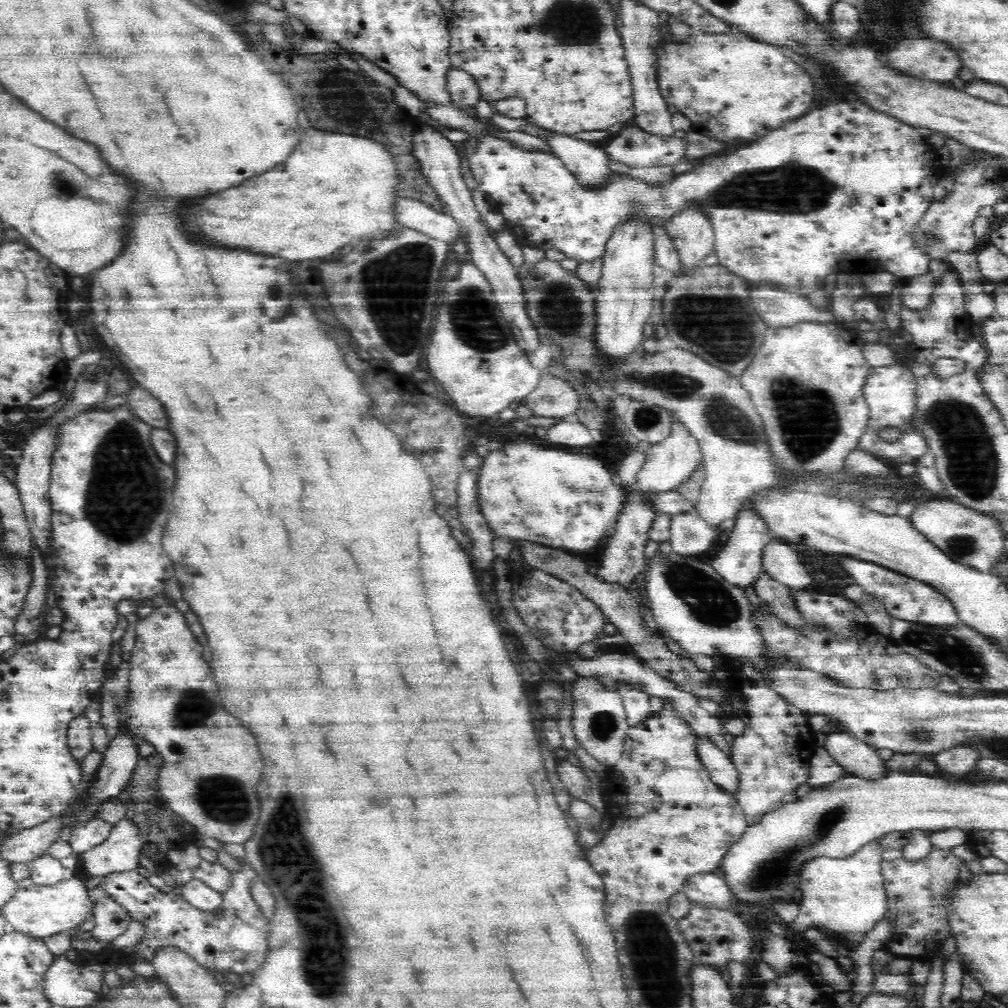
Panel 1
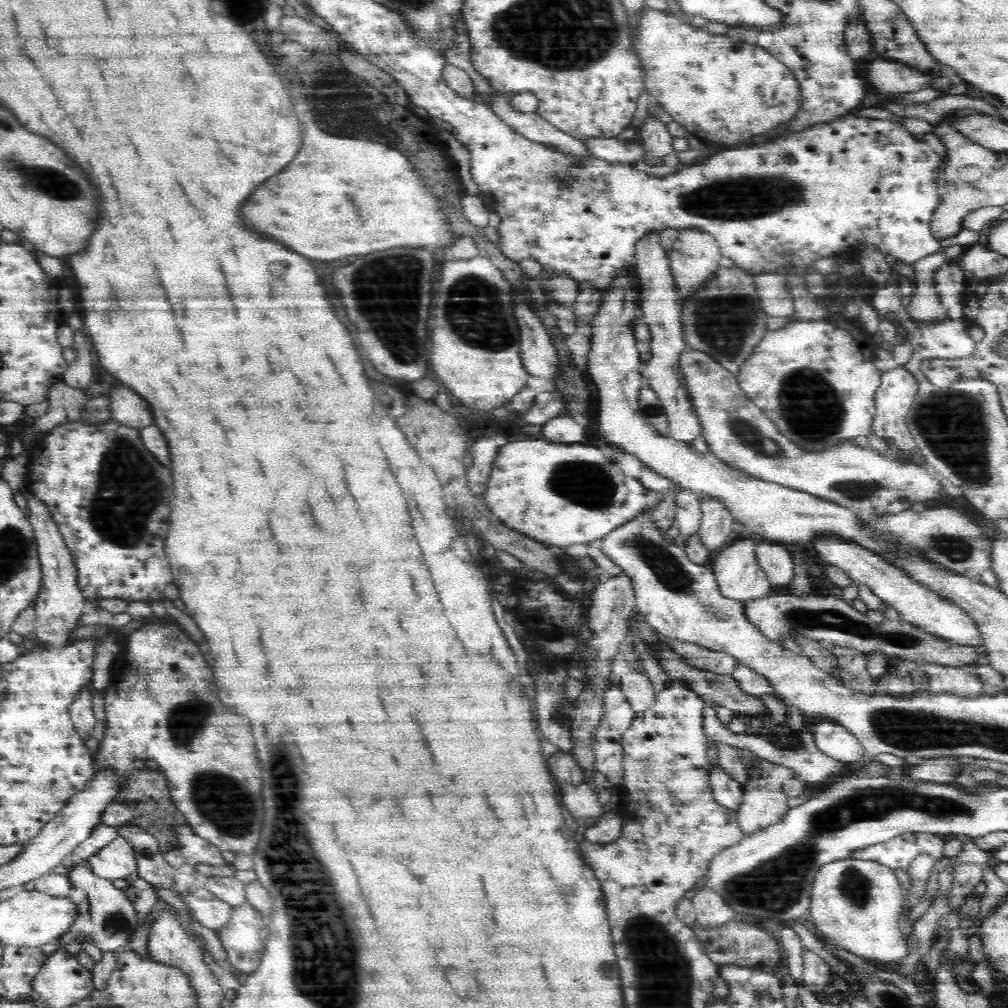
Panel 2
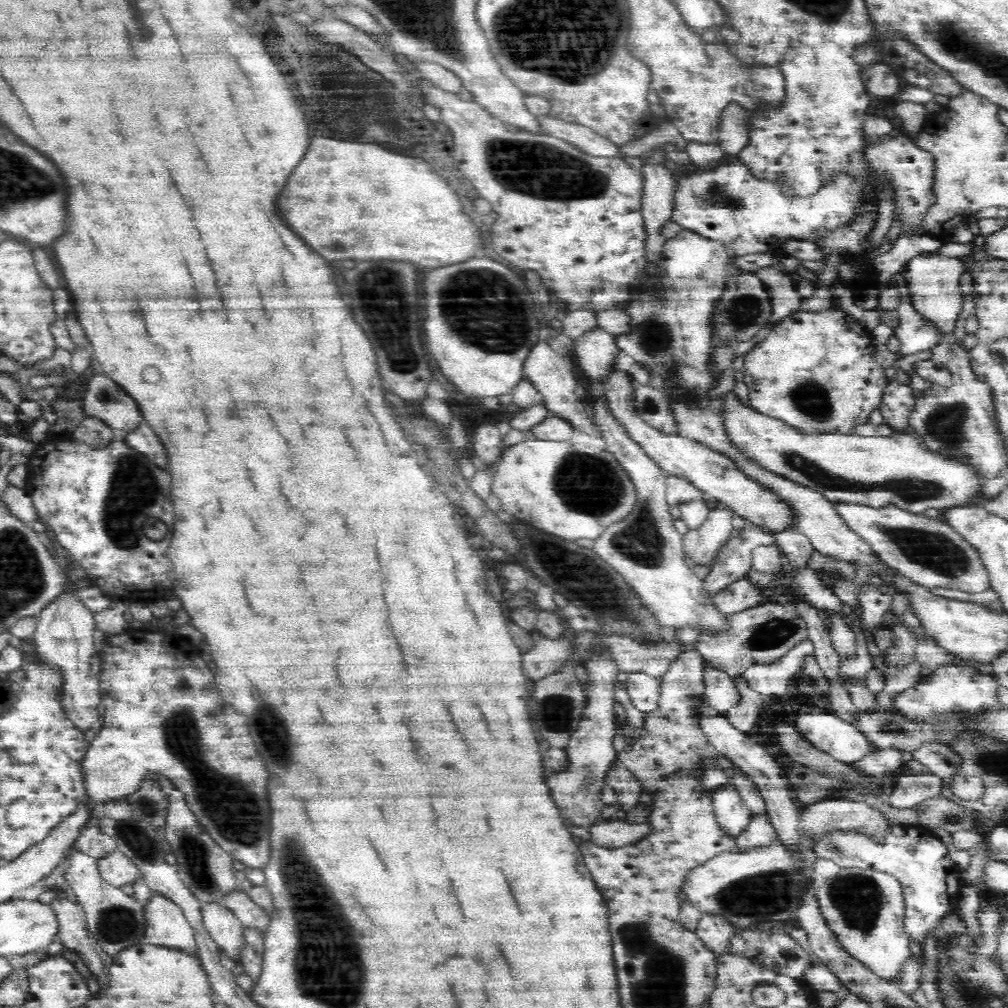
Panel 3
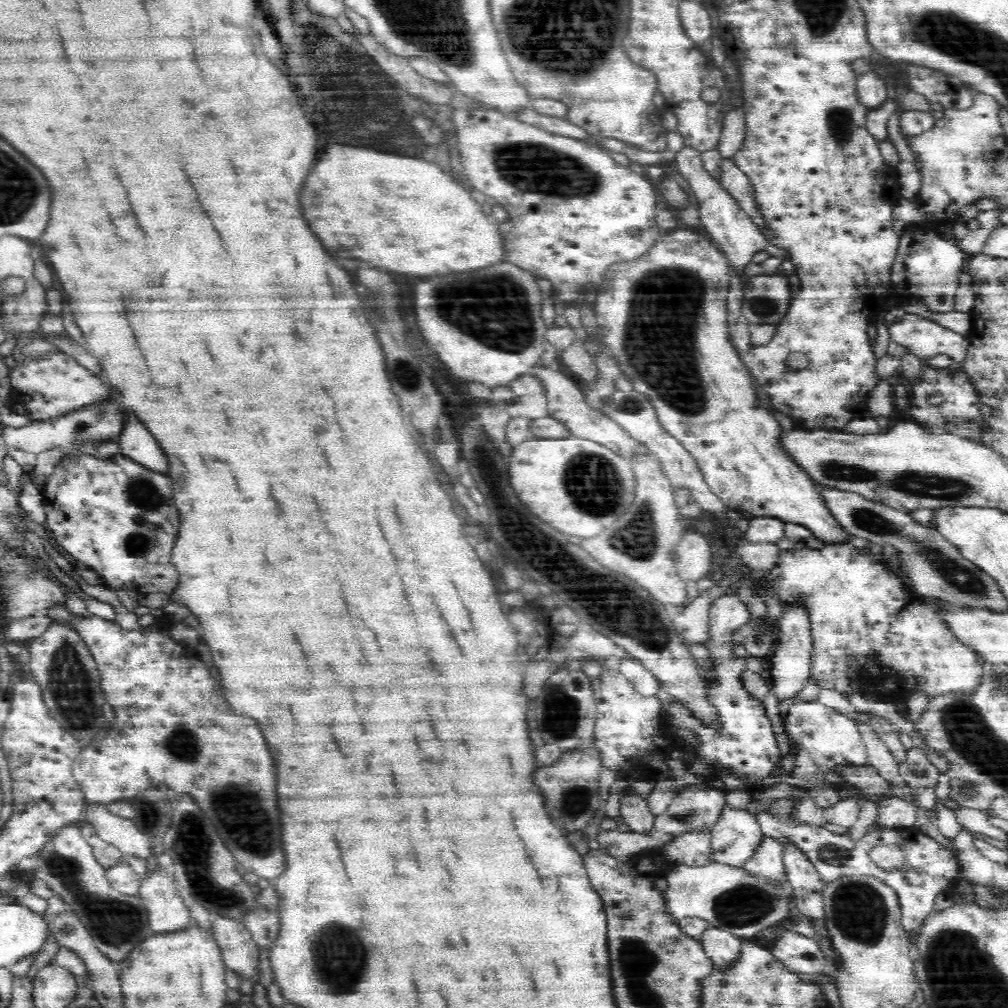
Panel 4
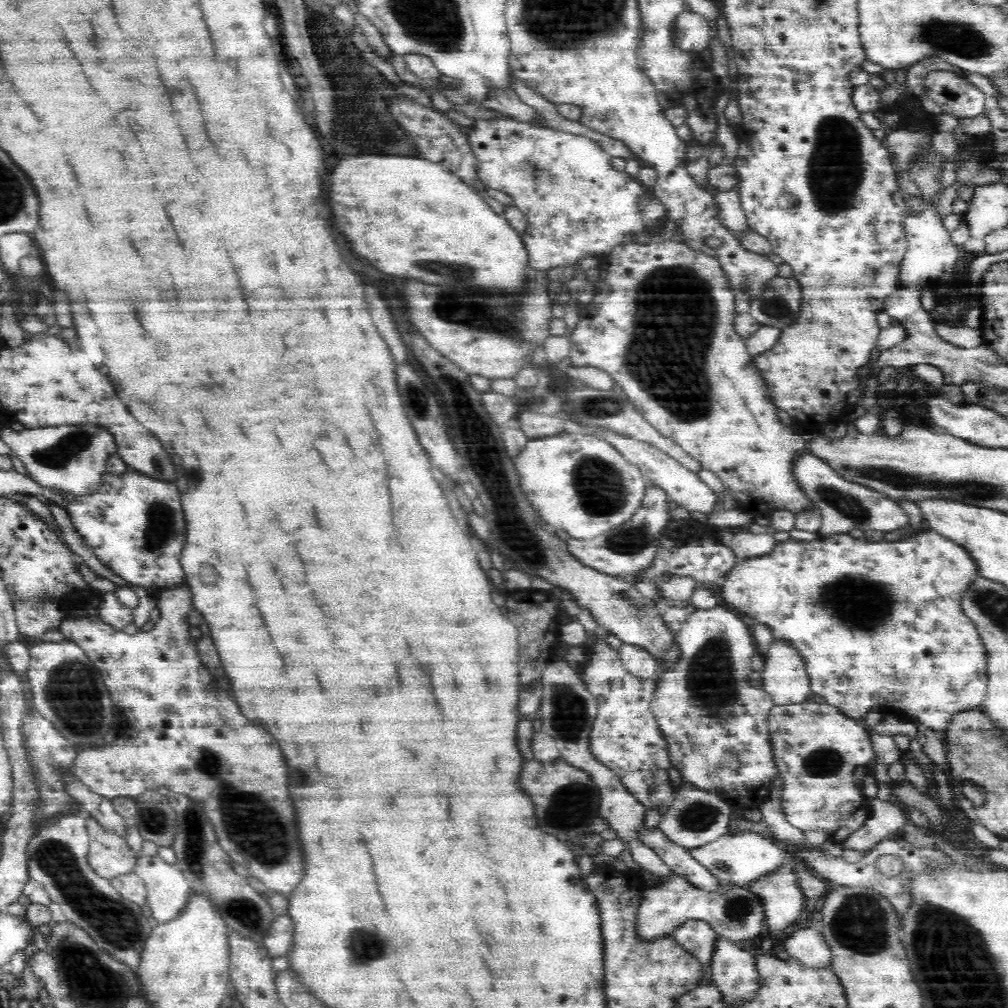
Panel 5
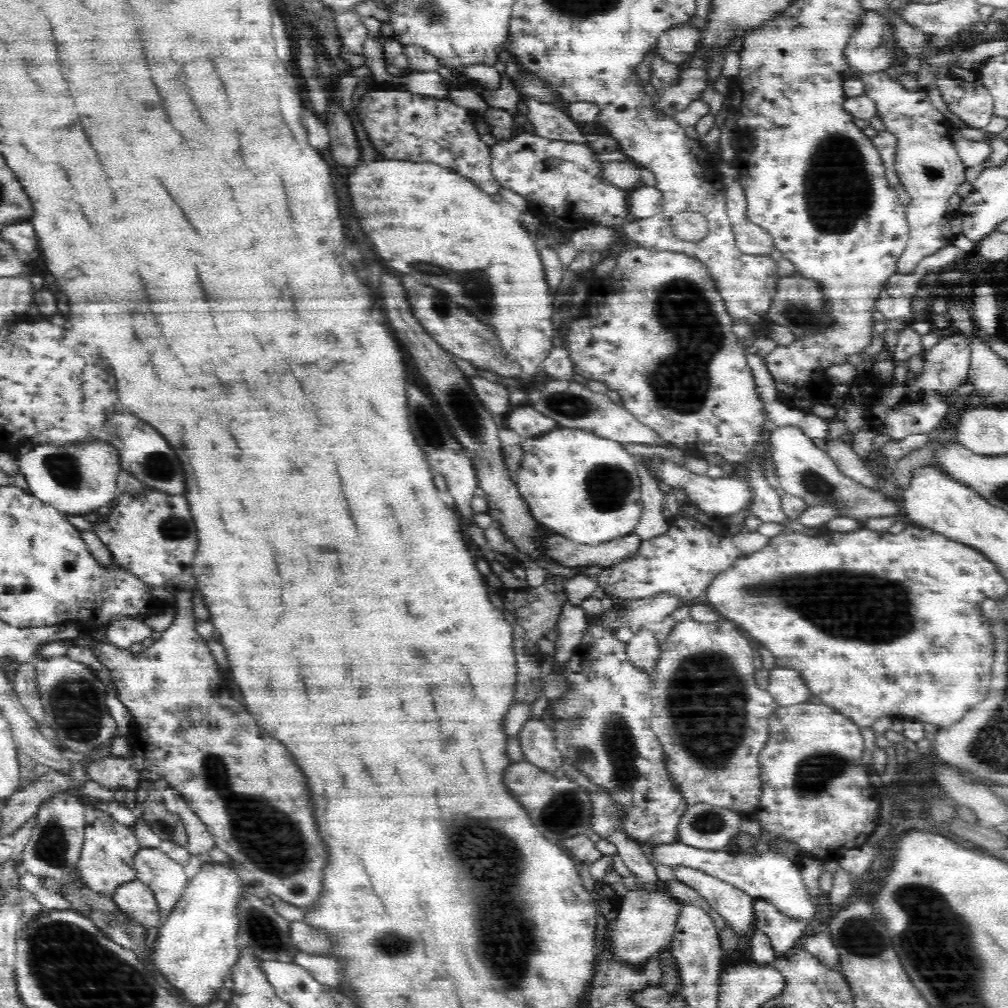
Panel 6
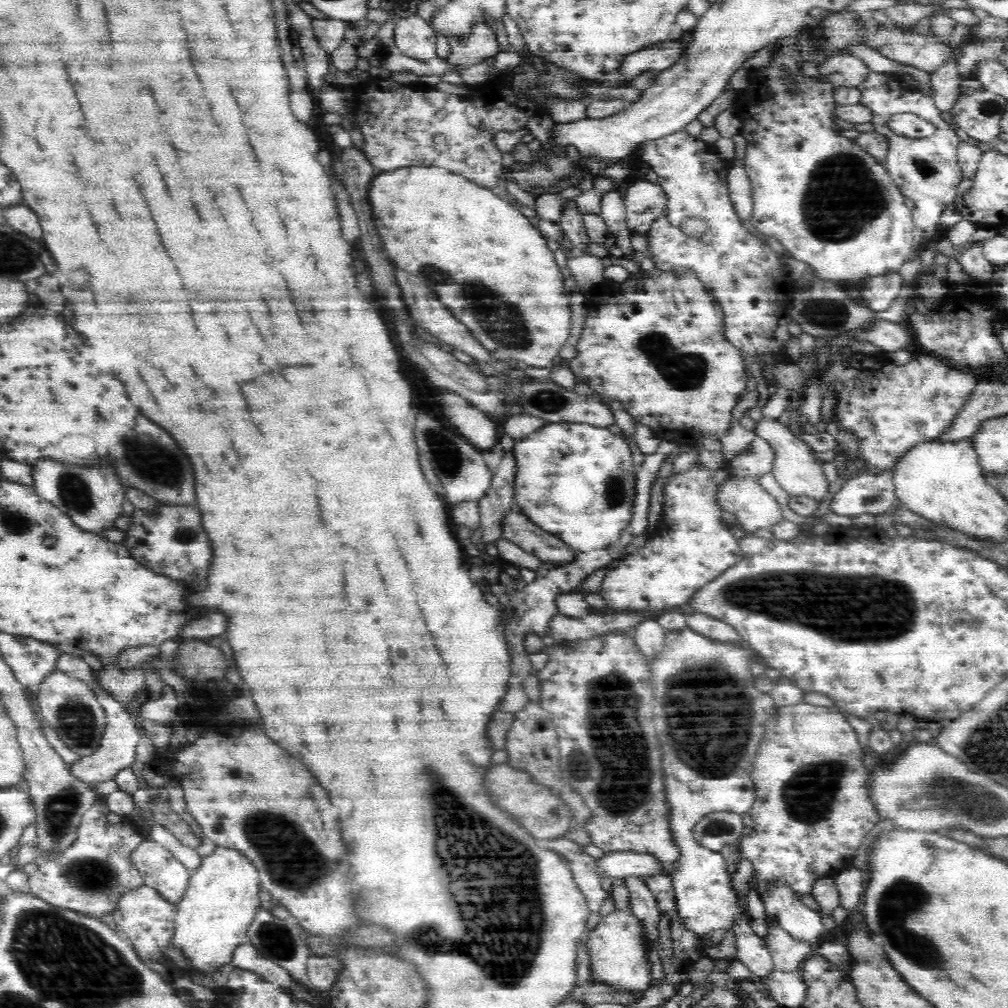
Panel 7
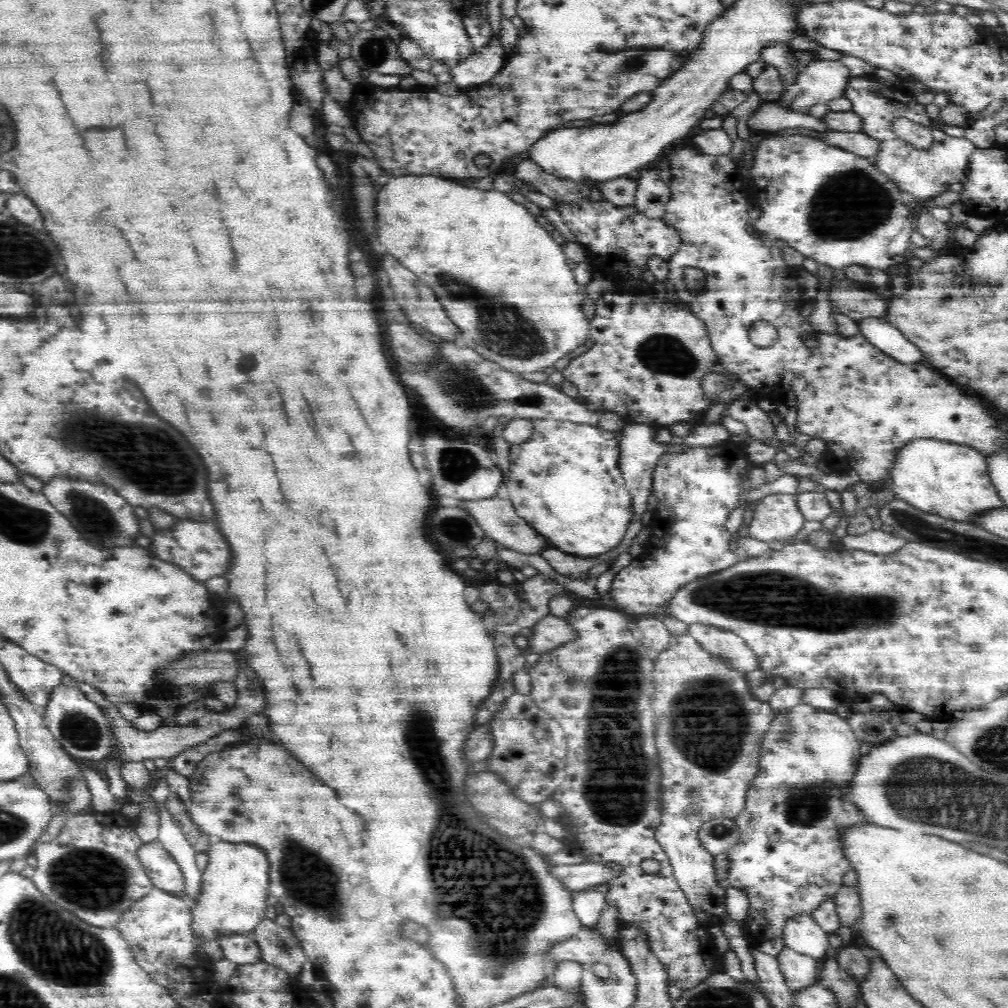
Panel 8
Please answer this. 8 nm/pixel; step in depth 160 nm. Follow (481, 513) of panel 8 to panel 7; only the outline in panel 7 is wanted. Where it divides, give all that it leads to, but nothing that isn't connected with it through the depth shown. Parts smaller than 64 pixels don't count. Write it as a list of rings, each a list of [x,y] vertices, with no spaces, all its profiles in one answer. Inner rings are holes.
[[[510,513],[503,522],[503,536],[519,544],[544,563],[556,566],[576,560],[578,550],[559,536],[546,532],[522,513]]]

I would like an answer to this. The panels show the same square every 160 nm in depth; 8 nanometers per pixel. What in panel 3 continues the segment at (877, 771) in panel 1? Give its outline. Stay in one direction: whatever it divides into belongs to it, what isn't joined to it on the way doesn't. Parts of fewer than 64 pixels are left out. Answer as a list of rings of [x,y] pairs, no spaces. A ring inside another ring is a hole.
[[[804,706],[800,708],[794,725],[806,740],[838,762],[854,764],[856,760],[862,760],[871,752],[871,746],[868,745],[868,741],[864,739],[862,733],[856,731],[854,725],[836,716],[828,709]]]

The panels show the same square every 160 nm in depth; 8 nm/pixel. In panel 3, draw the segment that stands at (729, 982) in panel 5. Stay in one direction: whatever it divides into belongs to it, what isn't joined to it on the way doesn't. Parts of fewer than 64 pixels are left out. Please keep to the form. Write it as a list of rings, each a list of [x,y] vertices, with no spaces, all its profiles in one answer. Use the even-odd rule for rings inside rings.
[[[704,913],[700,916],[700,922],[694,931],[708,948],[716,955],[720,955],[720,952],[724,952],[734,928],[726,916],[720,916],[718,913]]]

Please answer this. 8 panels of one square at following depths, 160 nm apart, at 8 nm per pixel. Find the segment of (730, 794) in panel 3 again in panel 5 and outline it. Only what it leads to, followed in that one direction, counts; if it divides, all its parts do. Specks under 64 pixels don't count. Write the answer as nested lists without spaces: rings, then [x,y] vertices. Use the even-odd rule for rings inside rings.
[[[738,829],[738,832],[725,831],[716,837],[715,840],[712,840],[712,842],[694,847],[693,849],[689,849],[689,851],[713,876],[717,876],[717,878],[721,878],[722,880],[735,882],[736,884],[748,884],[748,882],[752,882],[752,878],[770,872],[776,864],[780,864],[780,860],[785,855],[789,855],[786,849],[774,838],[762,836],[762,834],[752,832],[752,830],[740,829]]]

